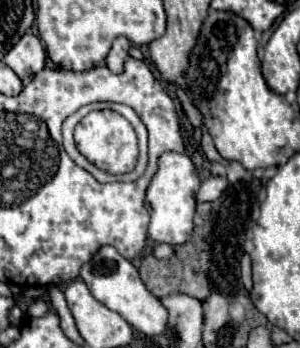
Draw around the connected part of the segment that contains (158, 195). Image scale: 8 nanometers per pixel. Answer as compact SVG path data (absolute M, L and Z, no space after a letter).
M163 153L159 161L159 171L155 173L145 203L151 207L151 223L149 223L149 239L153 243L167 243L167 245L183 245L193 235L193 215L197 207L197 189L199 189L199 175L193 161L181 153Z

